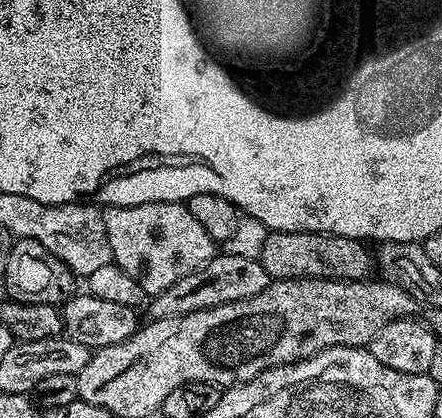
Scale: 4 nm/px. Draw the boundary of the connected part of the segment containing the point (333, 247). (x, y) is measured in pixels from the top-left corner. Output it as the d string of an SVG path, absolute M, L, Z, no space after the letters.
M269 232L259 260L267 268L270 279L330 278L363 282L375 274L375 254L360 238L320 234L319 232Z

